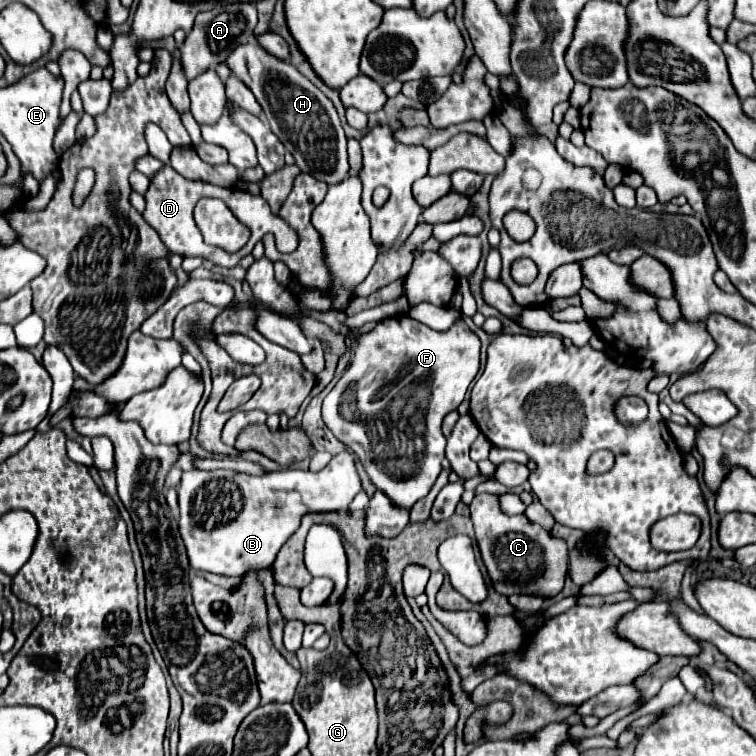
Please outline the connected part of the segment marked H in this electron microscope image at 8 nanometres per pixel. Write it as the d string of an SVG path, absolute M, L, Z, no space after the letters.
M256 42L236 46L226 64L232 74L238 76L252 90L264 110L272 132L280 138L280 142L284 142L286 150L294 156L296 166L302 172L326 182L328 186L348 178L346 136L340 126L340 118L332 102L312 82L308 82L288 62L270 56Z

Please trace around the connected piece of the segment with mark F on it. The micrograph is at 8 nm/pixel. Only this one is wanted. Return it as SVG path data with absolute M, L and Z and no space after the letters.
M386 318L378 322L372 332L360 338L348 370L324 398L324 424L358 456L374 486L384 492L394 506L410 510L430 492L442 472L440 462L444 460L446 446L446 438L440 430L442 418L462 404L478 368L480 340L464 320L458 320L446 332L436 332L412 318Z

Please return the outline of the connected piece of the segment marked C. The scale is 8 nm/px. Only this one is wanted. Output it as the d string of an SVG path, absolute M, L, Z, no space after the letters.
M476 494L470 502L470 516L488 576L500 594L554 596L562 590L568 572L564 540L554 538L542 526L530 522L524 514L506 516L498 506L496 494Z

